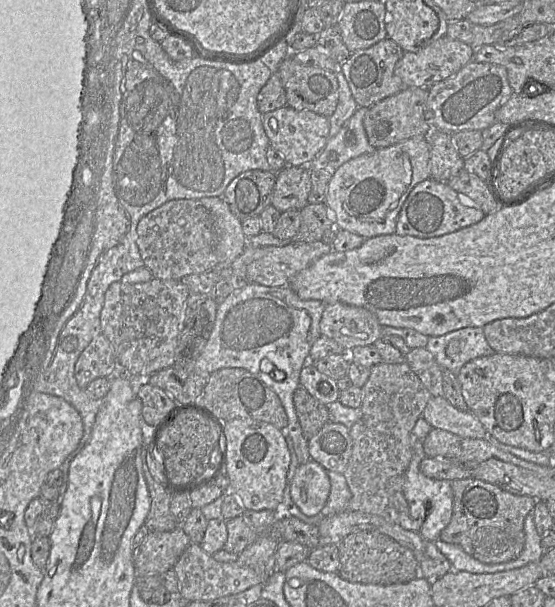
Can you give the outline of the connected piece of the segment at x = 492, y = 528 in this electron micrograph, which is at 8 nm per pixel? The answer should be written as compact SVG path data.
M466 478L451 482L454 495L453 514L440 539L461 547L485 564L501 564L517 559L525 544L524 522L537 502L530 496L512 494L494 484Z

